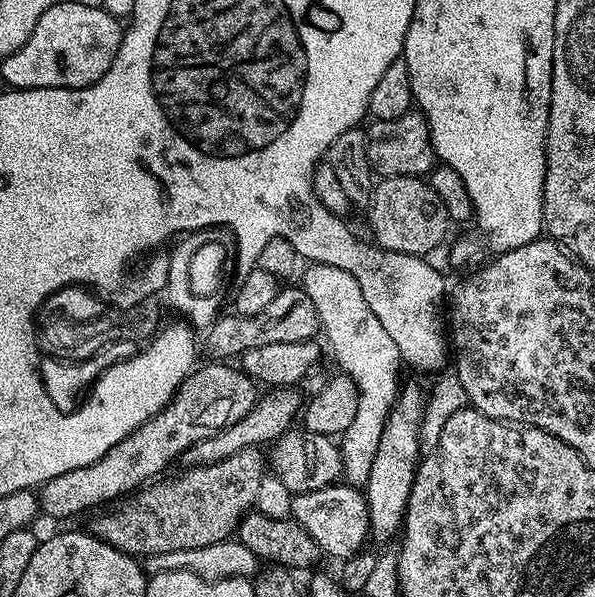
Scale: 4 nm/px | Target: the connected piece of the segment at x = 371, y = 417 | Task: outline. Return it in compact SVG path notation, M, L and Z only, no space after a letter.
M315 263L306 266L305 276L299 279L300 286L305 288L307 297L311 297L311 305L315 305L315 311L321 322L323 328L323 335L325 331L325 339L329 342L329 347L333 350L333 359L338 363L340 370L352 379L357 392L359 393L359 409L355 409L355 421L351 421L351 425L345 430L344 435L340 436L339 446L341 449L341 462L343 464L343 479L349 485L363 485L367 481L367 477L371 473L371 461L375 461L375 449L379 449L379 437L381 431L385 428L385 418L389 415L389 410L392 409L393 403L399 394L399 382L397 383L397 370L403 367L401 362L401 354L399 349L395 349L395 341L391 341L391 337L387 334L387 329L383 329L383 325L379 322L379 317L375 317L375 313L371 313L371 308L368 307L367 301L363 297L363 289L359 289L359 281L355 281L355 277L351 277L351 273L347 273L343 269L335 269L335 265L323 265L322 263Z

